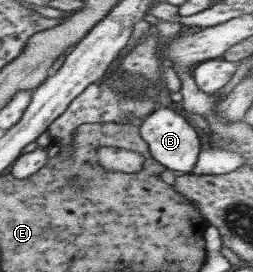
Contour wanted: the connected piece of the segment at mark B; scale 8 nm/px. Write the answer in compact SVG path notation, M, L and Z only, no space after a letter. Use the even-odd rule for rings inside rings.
M159 107L141 119L138 125L140 137L147 143L150 155L155 162L162 164L166 169L179 170L189 173L195 166L199 151L199 138L195 130L185 121L183 116L172 109Z

